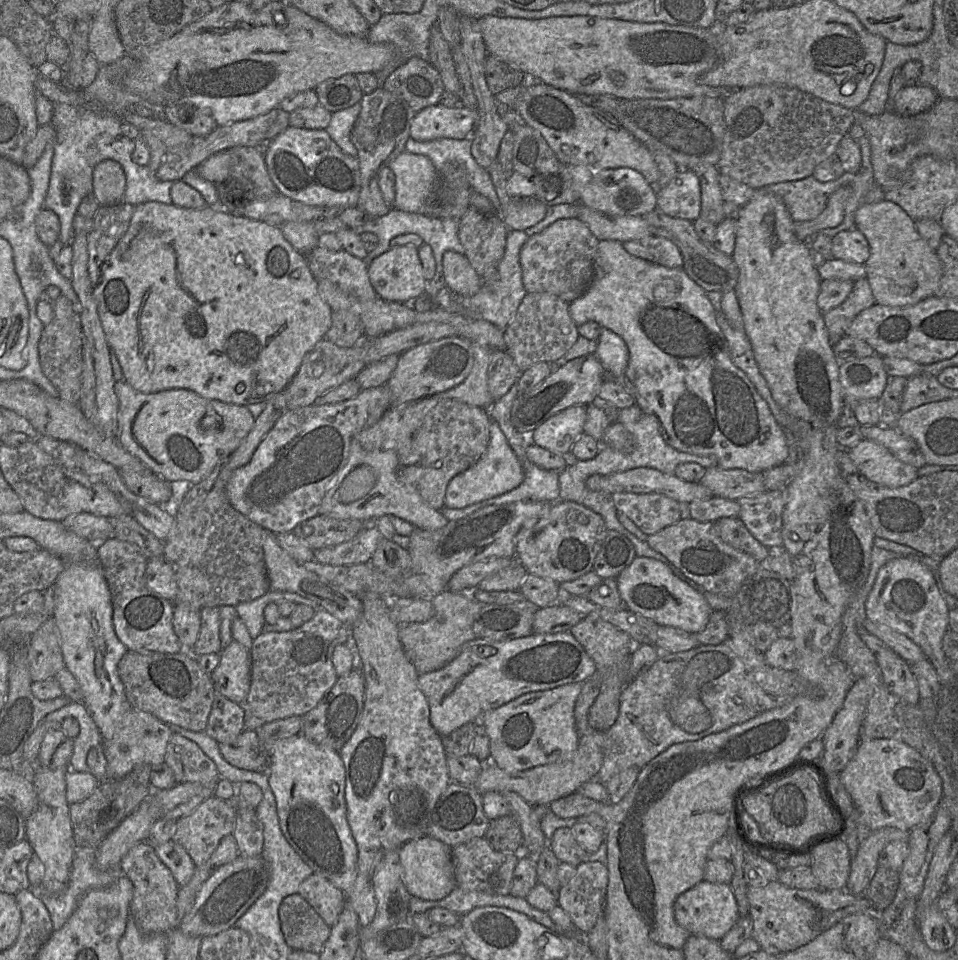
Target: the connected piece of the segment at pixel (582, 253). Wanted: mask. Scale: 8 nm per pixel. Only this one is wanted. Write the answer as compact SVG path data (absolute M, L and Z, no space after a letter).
M578 218L559 219L541 233L529 237L520 252L526 292L546 292L571 303L588 289L594 278L598 244L599 240Z

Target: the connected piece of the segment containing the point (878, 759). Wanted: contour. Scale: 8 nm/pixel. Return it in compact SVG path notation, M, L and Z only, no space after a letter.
M861 739L854 756L850 759L844 769L839 772L839 776L842 784L853 801L854 807L858 810L861 816L861 826L869 831L875 831L884 827L894 827L910 831L930 819L930 817L936 812L942 798L942 780L931 762L911 746L895 739Z

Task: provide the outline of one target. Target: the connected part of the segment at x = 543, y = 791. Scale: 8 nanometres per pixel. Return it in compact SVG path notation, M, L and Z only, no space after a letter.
M590 727L585 734L580 736L574 755L562 761L536 766L519 772L506 772L490 762L484 765L482 772L472 787L481 794L490 791L499 793L516 792L532 806L548 806L552 801L578 791L584 783L599 772L603 762L603 753L594 740L595 731L599 730Z

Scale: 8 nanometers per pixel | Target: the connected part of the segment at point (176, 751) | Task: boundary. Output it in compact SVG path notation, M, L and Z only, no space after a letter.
M178 733L169 739L165 763L172 770L176 784L200 783L215 788L220 777L215 763L199 746Z

